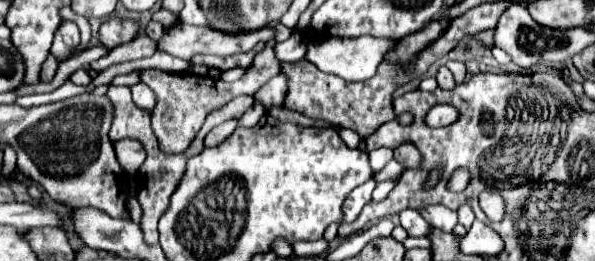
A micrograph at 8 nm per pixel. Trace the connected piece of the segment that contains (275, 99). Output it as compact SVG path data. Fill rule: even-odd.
M276 75L274 79L268 81L268 85L264 85L262 89L258 89L254 97L260 97L262 103L264 103L264 107L268 109L272 105L282 105L286 91L288 91L286 77L284 75Z

